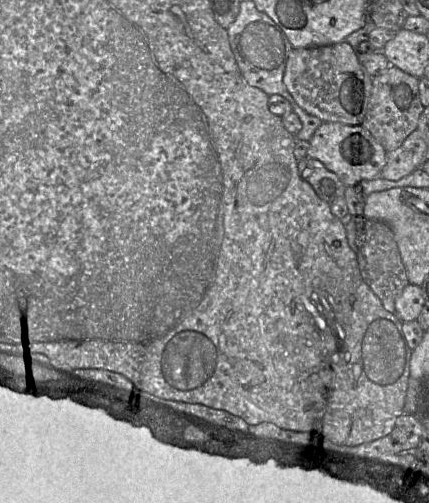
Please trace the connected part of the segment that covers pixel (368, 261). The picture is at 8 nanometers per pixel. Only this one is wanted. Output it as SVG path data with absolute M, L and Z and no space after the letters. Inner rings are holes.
M362 216L344 217L343 224L349 247L356 254L363 280L380 298L383 306L395 313L396 299L409 284L405 266L392 229L384 222Z

